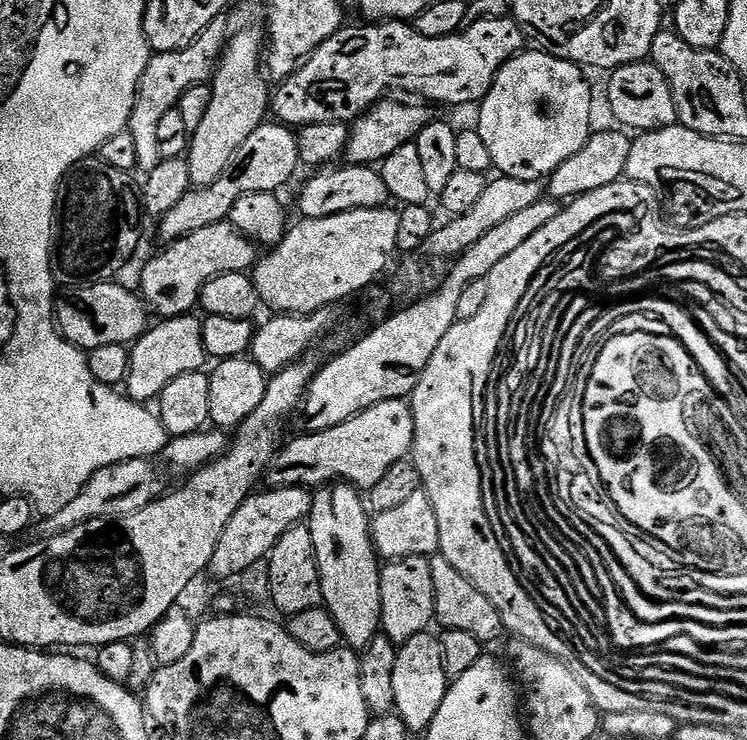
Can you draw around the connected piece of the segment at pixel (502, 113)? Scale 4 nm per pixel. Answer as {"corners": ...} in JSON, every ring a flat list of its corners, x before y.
{"corners":[[525,50,512,60,507,60,496,72,490,90,479,101,480,124,486,147,490,149,492,167,499,175,519,180,543,181,552,175,566,158,574,158,586,146,594,131,592,125,592,88,588,85,585,69,571,64,543,50]]}

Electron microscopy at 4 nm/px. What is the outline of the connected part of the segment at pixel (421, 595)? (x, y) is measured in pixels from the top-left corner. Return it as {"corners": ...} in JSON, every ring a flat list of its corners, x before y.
{"corners":[[407,556,401,560,387,561,380,569,380,593,380,626,383,635,389,636,399,646,414,638,414,634,429,631,430,625,436,619,434,578,430,578,429,557]]}

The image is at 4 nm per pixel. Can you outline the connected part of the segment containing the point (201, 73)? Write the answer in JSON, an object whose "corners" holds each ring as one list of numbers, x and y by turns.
{"corners":[[223,19,210,22,210,26,206,26,206,30,202,30,202,34,190,42,190,46,177,52,158,52,149,59,140,79,140,89,136,91,132,118,127,126,138,150,138,165,145,173,154,170,154,166,161,161,154,142,154,130,158,130,158,122,165,116,166,110,177,107,186,90,199,84,208,84,216,75,216,66,226,47,224,23]]}

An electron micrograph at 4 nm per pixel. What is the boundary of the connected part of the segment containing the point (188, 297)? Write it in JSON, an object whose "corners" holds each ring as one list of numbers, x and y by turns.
{"corners":[[230,222,202,226,202,230,194,230,180,240,171,241,165,248,168,249,158,253,145,266,138,287,149,311,155,315,157,312,160,318,189,315,199,305,202,286,210,282,210,278,231,272,251,273,258,259,257,245]]}

